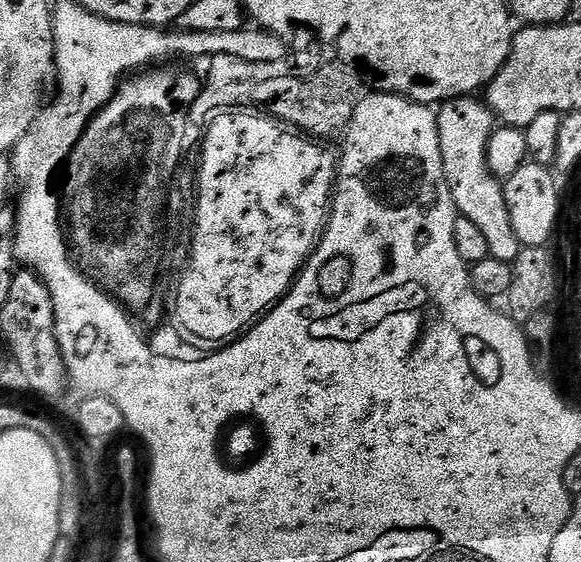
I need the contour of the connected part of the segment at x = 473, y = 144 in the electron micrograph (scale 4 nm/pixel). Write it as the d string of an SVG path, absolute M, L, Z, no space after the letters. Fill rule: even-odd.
M459 96L438 109L441 162L445 166L445 178L453 194L455 211L469 218L469 222L474 222L482 231L489 245L490 259L512 265L523 244L517 238L517 230L513 230L513 218L509 218L502 183L491 173L487 161L489 138L495 133L497 117L482 99L475 99L479 98Z

